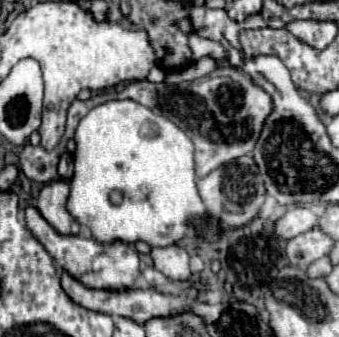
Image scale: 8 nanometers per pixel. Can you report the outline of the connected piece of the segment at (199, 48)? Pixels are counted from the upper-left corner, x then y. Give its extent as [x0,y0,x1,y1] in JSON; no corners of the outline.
[190,33,226,61]

